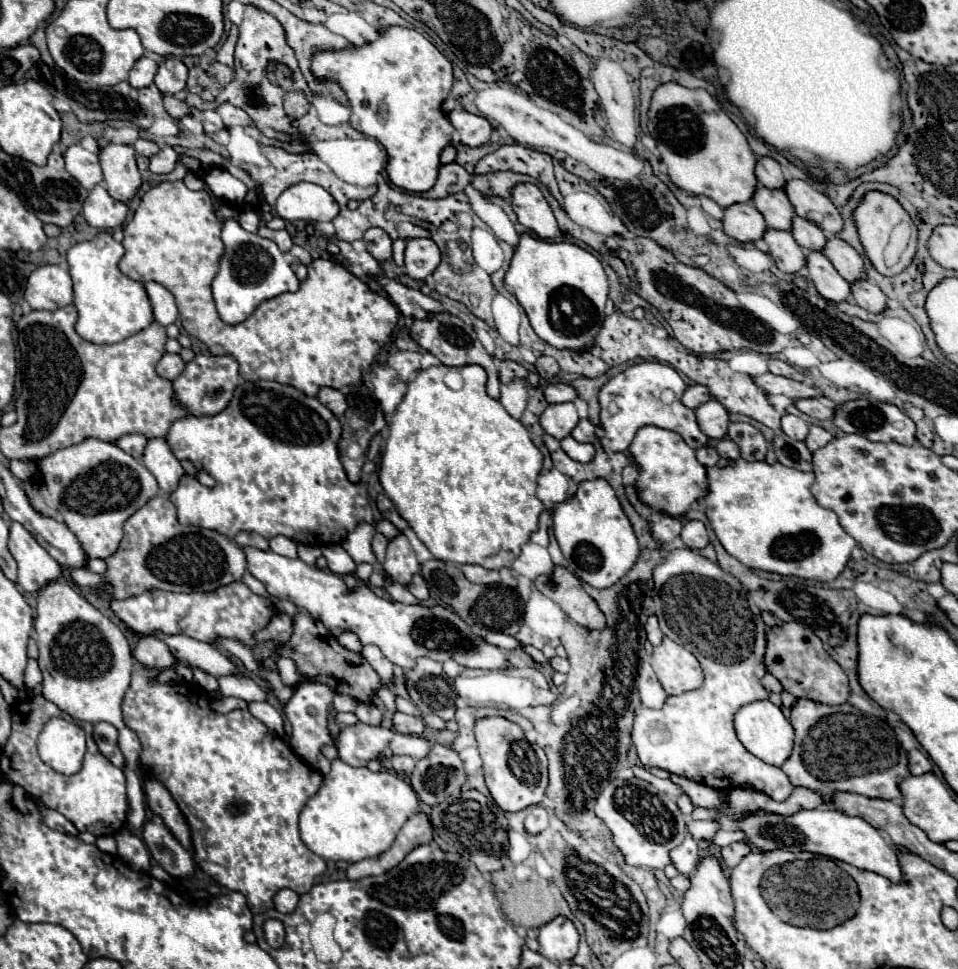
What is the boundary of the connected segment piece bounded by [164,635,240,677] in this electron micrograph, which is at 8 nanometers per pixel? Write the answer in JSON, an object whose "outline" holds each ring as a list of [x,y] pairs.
{"outline":[[[184,635],[164,637],[164,641],[168,641],[168,647],[172,649],[174,657],[178,661],[188,663],[190,667],[198,667],[214,677],[240,675],[240,669],[234,663],[234,659],[224,655],[220,649],[216,649],[210,643],[202,643],[192,637],[184,637]]]}

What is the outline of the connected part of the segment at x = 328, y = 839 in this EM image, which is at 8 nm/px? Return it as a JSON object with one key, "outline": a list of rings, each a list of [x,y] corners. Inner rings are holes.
{"outline":[[[340,759],[332,761],[332,771],[324,777],[320,791],[300,813],[300,837],[304,845],[322,859],[356,863],[384,853],[404,821],[418,811],[414,789],[394,771],[370,771],[352,767]]]}

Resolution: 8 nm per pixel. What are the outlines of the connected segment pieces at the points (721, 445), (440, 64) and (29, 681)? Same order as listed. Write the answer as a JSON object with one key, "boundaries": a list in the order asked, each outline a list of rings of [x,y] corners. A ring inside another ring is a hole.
{"boundaries":[[[[720,439],[720,441],[716,443],[716,449],[718,449],[720,457],[732,459],[732,461],[740,457],[740,449],[738,449],[738,445],[736,445],[734,441],[730,441],[730,439]]],[[[390,27],[374,43],[368,43],[364,47],[316,53],[312,59],[312,73],[318,79],[334,79],[342,85],[352,107],[350,125],[366,137],[374,137],[386,147],[386,169],[394,185],[414,193],[432,189],[432,185],[436,183],[436,173],[440,169],[440,155],[444,147],[452,143],[454,127],[442,111],[442,103],[446,101],[454,85],[454,71],[450,61],[426,37],[422,37],[414,29]]],[[[30,659],[28,661],[26,673],[24,673],[24,681],[26,681],[26,687],[30,687],[30,689],[34,689],[36,685],[42,683],[42,673],[38,669],[38,661],[36,659]]]]}

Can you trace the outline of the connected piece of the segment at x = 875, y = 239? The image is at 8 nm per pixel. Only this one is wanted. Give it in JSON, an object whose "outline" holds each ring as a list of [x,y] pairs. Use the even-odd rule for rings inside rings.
{"outline":[[[868,191],[868,193],[864,193],[864,197],[862,197],[862,201],[858,203],[858,207],[854,209],[852,217],[854,217],[854,223],[856,223],[856,231],[858,231],[860,243],[862,243],[864,251],[866,251],[866,257],[870,259],[870,263],[874,265],[874,269],[876,269],[878,273],[882,273],[882,275],[898,275],[900,271],[904,271],[904,269],[912,263],[912,259],[914,259],[914,255],[916,255],[918,229],[914,227],[914,223],[912,223],[912,219],[910,219],[908,211],[898,203],[896,197],[892,197],[892,195],[888,195],[888,193],[882,193],[882,191]],[[900,221],[908,221],[908,223],[912,225],[912,237],[910,237],[908,247],[906,247],[904,253],[900,255],[898,263],[896,263],[894,267],[886,267],[886,263],[884,263],[884,247],[888,245],[888,239],[890,239],[892,229],[894,229]]]}

